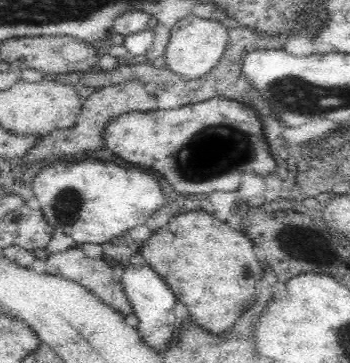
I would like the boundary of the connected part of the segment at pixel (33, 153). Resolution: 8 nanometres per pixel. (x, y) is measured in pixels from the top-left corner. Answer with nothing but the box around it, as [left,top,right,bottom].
[20,80,157,165]

